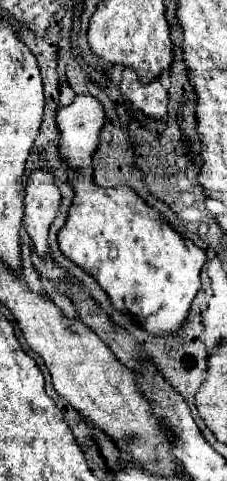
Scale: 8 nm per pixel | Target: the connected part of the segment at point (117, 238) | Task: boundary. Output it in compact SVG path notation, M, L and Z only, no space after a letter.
M77 94L69 106L61 106L57 110L55 122L59 132L59 156L67 164L69 172L73 174L73 180L69 180L69 184L75 192L73 204L67 214L67 222L57 234L59 250L101 284L101 288L109 294L117 310L137 316L137 320L147 332L153 332L153 334L175 332L185 322L191 302L201 288L199 272L207 260L207 252L195 246L193 242L189 242L189 248L187 248L183 236L163 218L161 212L151 208L133 188L129 186L101 188L95 184L93 154L99 148L101 130L105 126L105 112L103 112L103 106L93 96Z

